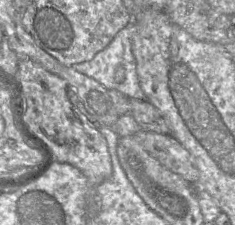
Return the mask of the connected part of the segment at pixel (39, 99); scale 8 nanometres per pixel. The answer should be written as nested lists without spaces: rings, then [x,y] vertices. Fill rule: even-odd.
[[[19,59],[16,75],[24,97],[23,120],[30,131],[50,147],[55,161],[78,168],[92,188],[109,179],[113,169],[107,141],[100,131],[89,123],[87,117],[71,103],[67,95],[67,82],[29,59]]]

